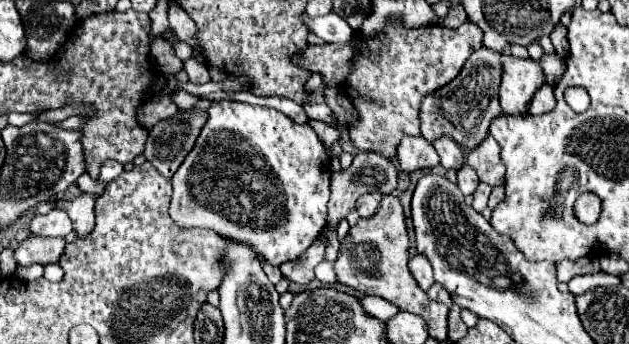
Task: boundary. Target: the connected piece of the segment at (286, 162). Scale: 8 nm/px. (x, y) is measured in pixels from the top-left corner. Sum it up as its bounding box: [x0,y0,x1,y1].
[171,102,331,266]

